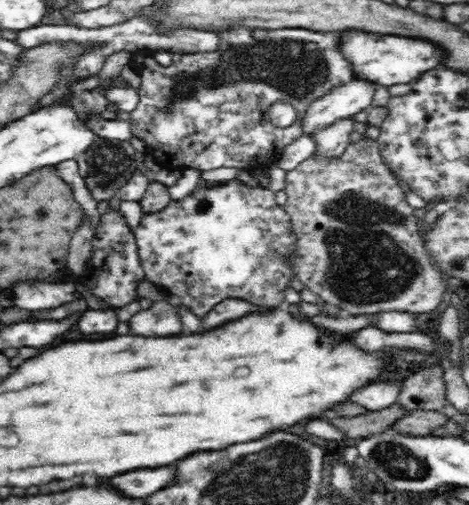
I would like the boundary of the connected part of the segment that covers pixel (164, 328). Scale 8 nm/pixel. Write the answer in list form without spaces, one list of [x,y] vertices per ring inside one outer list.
[[[157,300],[153,307],[135,313],[129,319],[129,333],[133,335],[173,335],[181,331],[178,308],[171,307],[165,300]]]

